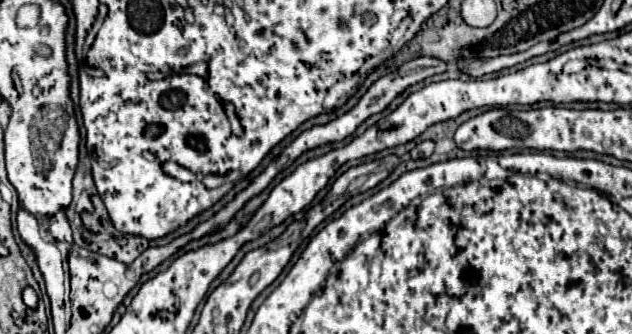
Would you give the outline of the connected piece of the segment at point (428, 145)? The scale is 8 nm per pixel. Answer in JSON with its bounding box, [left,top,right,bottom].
[412,142,434,160]

